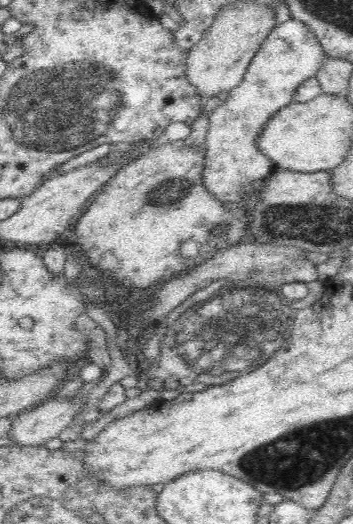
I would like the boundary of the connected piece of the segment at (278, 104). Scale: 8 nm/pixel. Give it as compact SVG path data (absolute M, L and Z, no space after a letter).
M291 18L277 24L252 58L241 84L233 87L228 92L227 99L221 101L221 104L213 109L213 114L209 118L210 126L203 145L206 149L205 168L203 168L204 184L209 192L225 203L227 209L234 207L240 200L243 200L245 194L251 190L251 185L255 182L269 178L275 165L265 154L259 151L256 146L258 138L261 137L269 119L275 117L281 108L285 108L293 102L295 90L308 78L315 77L326 57L315 33L305 23Z

